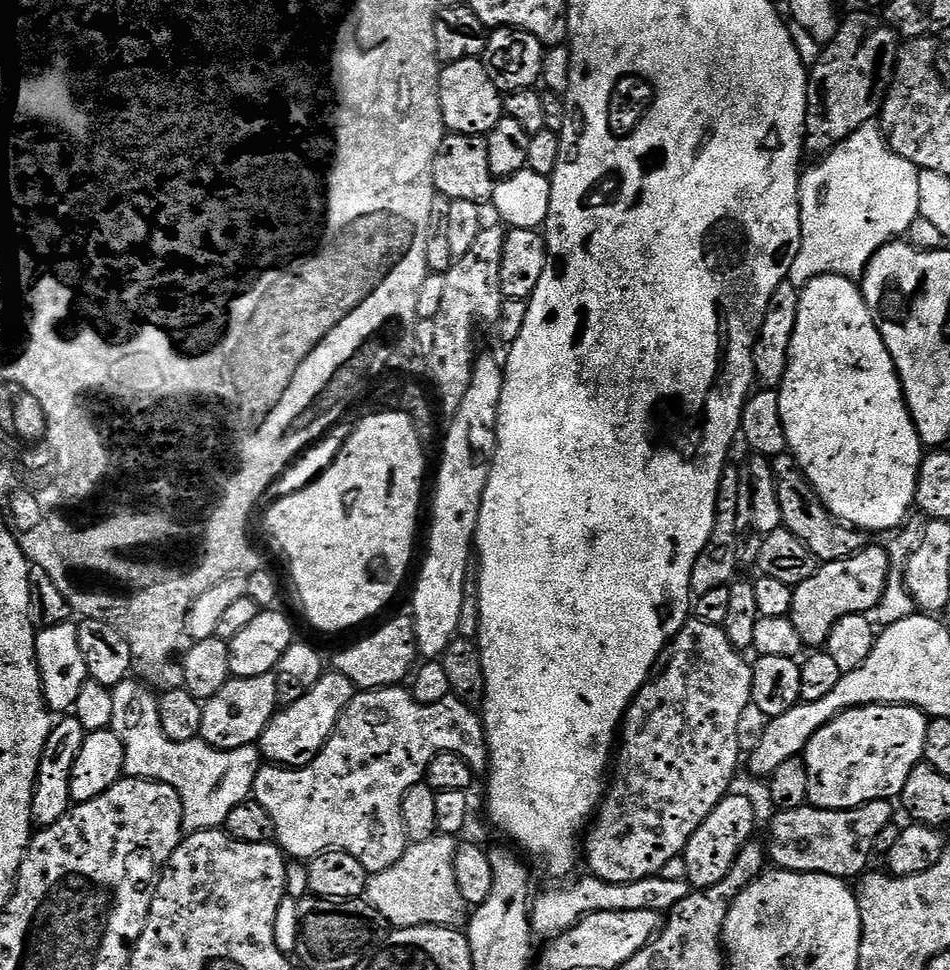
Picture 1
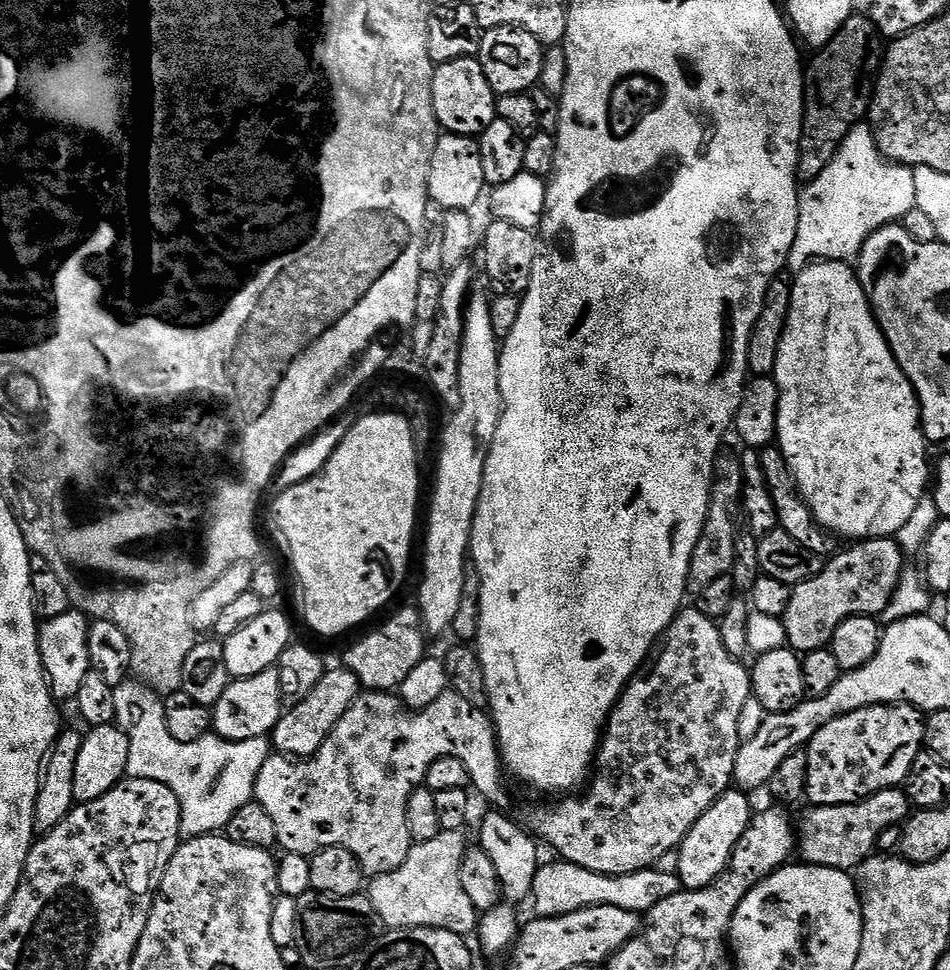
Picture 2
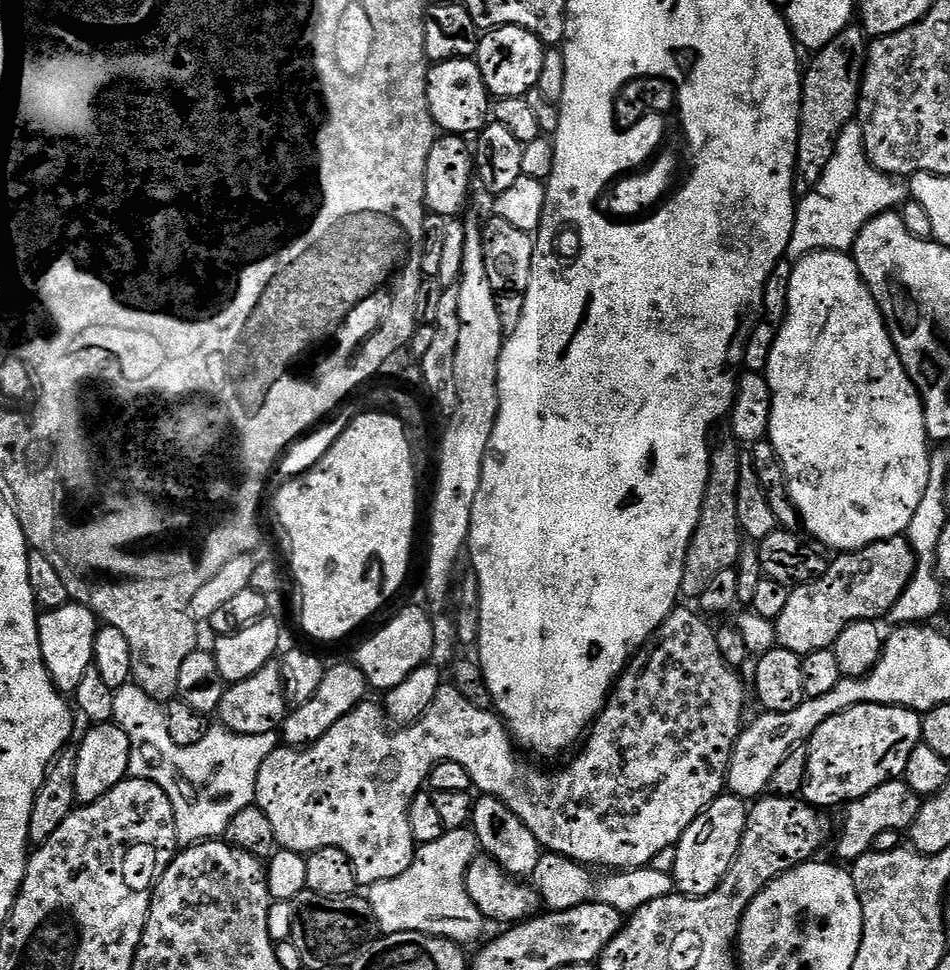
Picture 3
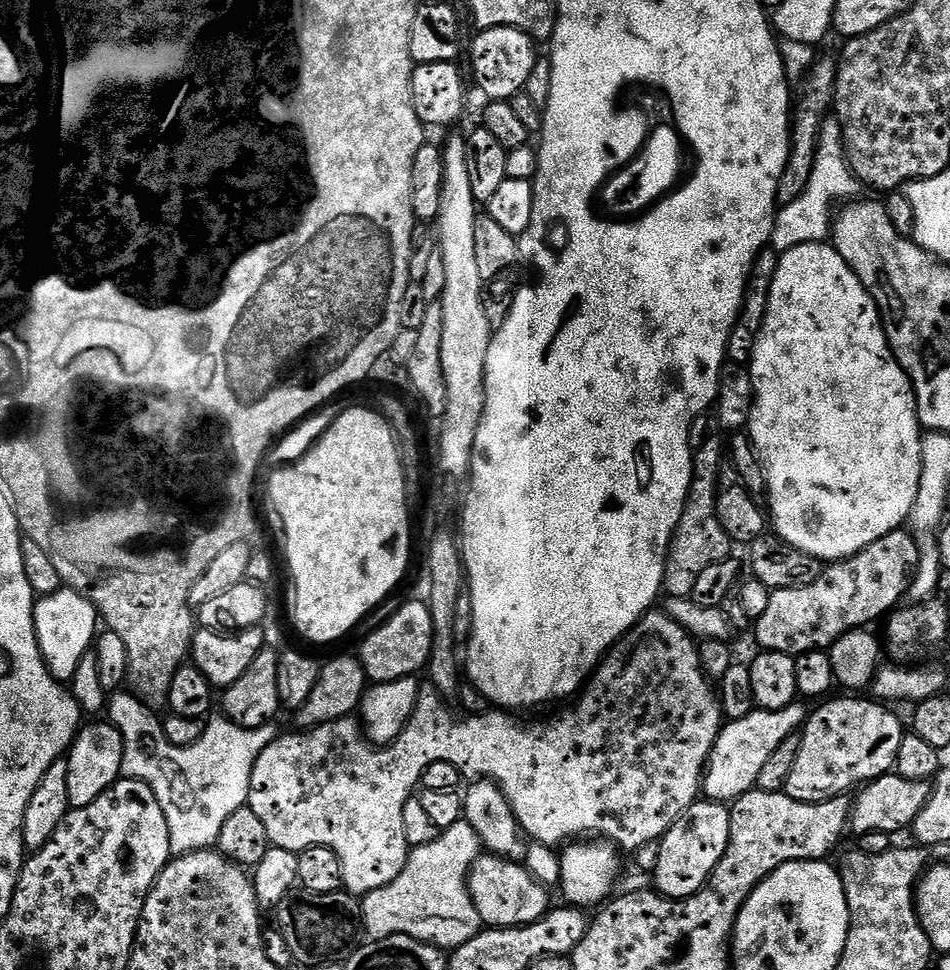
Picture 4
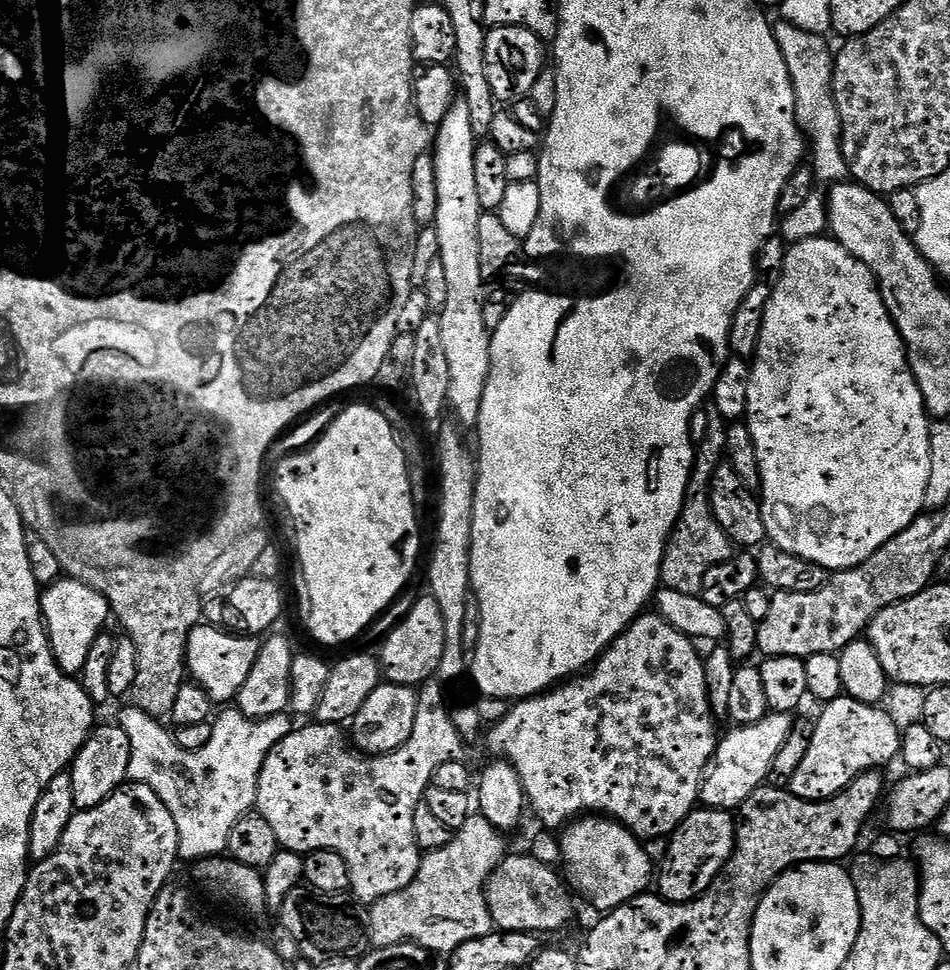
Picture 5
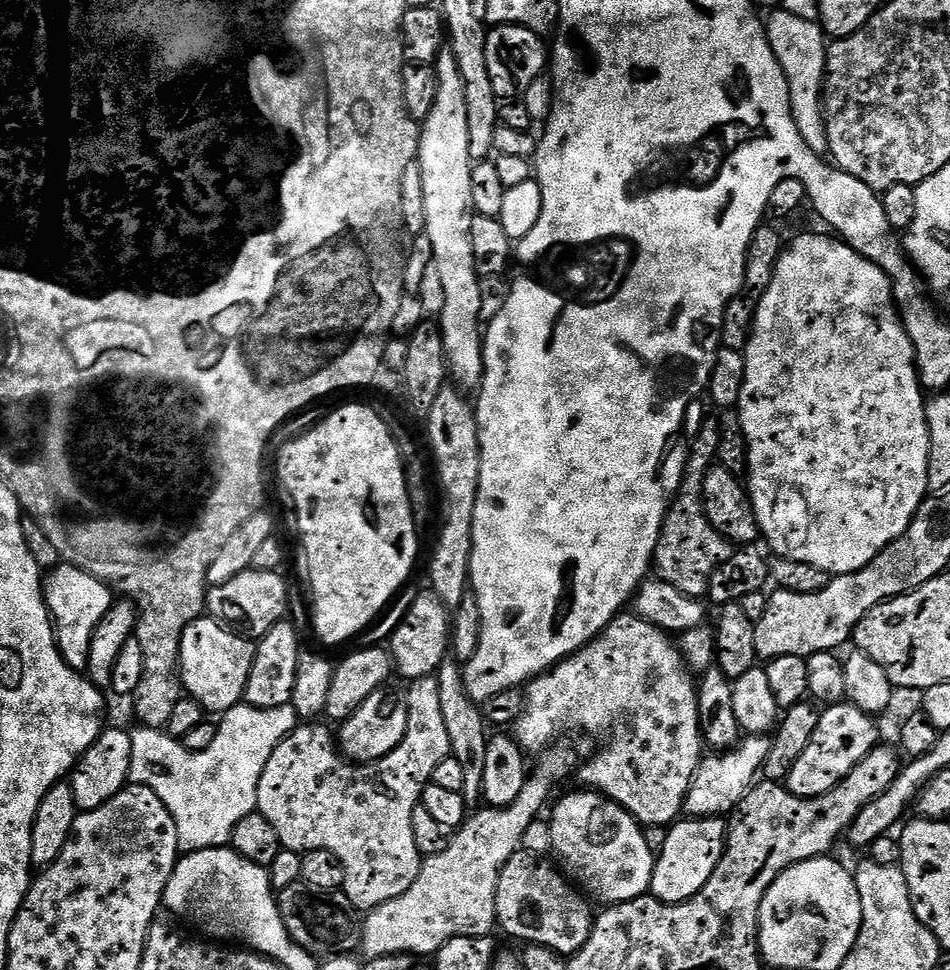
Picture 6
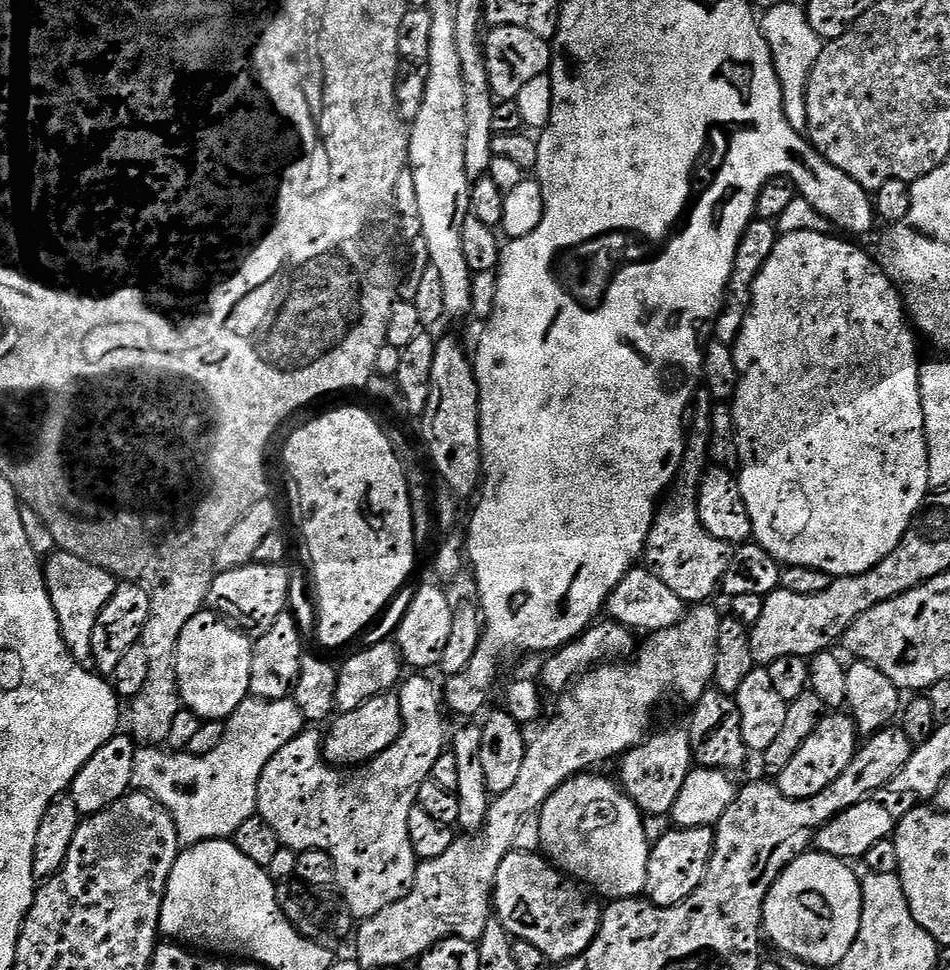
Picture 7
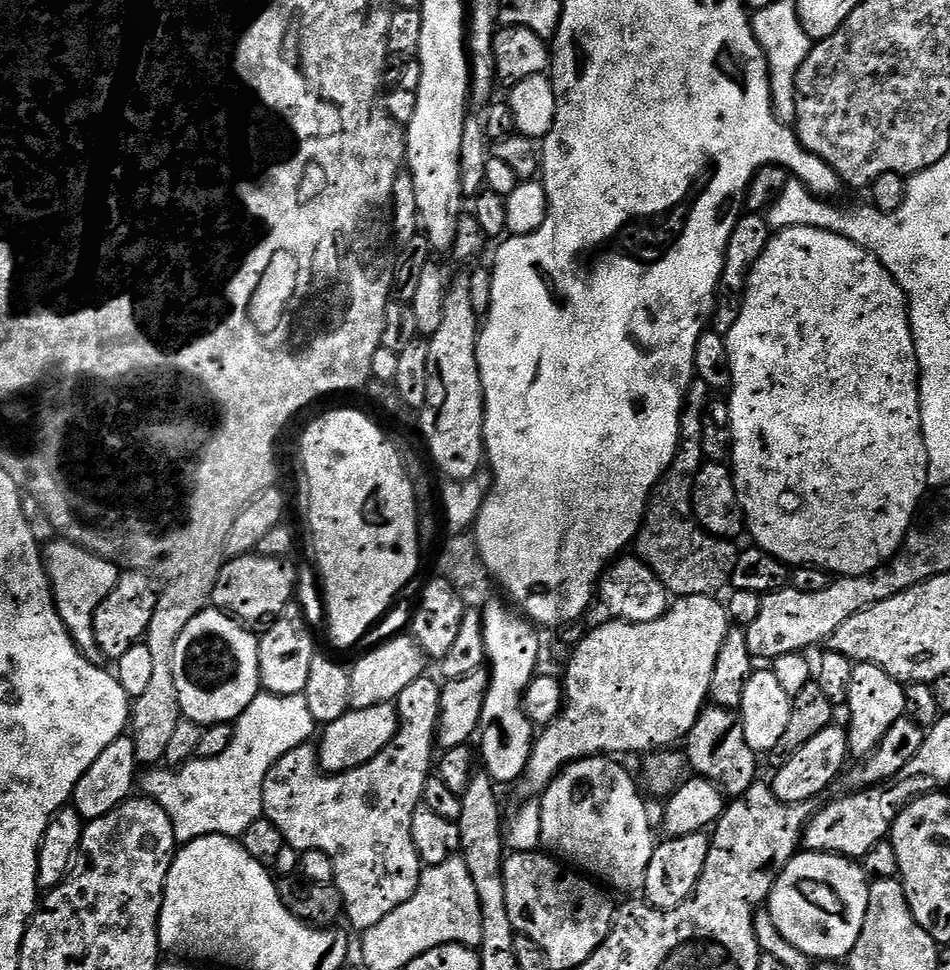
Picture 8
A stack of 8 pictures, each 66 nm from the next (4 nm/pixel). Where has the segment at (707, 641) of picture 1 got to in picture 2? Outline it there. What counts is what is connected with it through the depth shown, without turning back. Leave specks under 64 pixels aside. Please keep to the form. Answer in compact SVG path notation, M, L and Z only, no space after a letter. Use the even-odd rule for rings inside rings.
M694 606L681 607L680 612L672 619L672 625L653 644L651 652L648 653L646 670L637 672L630 683L624 687L624 693L616 699L616 705L613 706L612 713L608 716L608 723L601 735L598 755L594 761L595 767L597 769L600 767L600 773L597 776L595 773L591 777L590 783L583 789L583 792L585 791L584 796L578 797L577 800L560 798L557 799L560 800L557 804L548 804L545 808L534 809L532 812L533 829L531 828L531 831L541 841L544 839L557 852L555 855L561 861L568 861L574 866L596 871L600 875L628 875L634 874L636 871L651 869L656 865L662 854L679 849L680 843L684 841L686 834L694 826L694 822L698 822L700 815L721 794L729 791L730 785L733 783L734 762L742 743L742 735L740 736L740 715L743 714L748 700L750 704L752 699L752 673L743 667L737 657L728 653L726 646L722 646L722 634L720 633L719 623L706 618L706 614L702 614Z

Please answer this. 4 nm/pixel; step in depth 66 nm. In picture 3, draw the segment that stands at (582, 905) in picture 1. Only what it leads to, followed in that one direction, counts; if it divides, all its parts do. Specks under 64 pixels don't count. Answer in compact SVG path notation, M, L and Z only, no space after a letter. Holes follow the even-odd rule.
M543 853L532 875L532 884L543 905L551 911L577 908L579 905L597 900L614 906L622 914L631 914L641 906L671 895L675 891L675 880L671 874L658 872L650 867L620 870L605 876L597 888L587 867L556 853Z

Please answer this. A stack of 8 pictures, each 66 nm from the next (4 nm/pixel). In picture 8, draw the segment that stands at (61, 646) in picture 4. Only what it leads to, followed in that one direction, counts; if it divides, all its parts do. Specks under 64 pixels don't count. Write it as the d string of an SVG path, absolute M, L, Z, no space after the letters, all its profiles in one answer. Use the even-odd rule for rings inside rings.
M63 538L53 539L43 549L42 555L44 571L48 573L48 583L52 585L52 599L56 602L58 614L66 630L71 634L76 649L89 658L99 657L100 648L95 642L95 611L115 588L118 575L117 565Z

